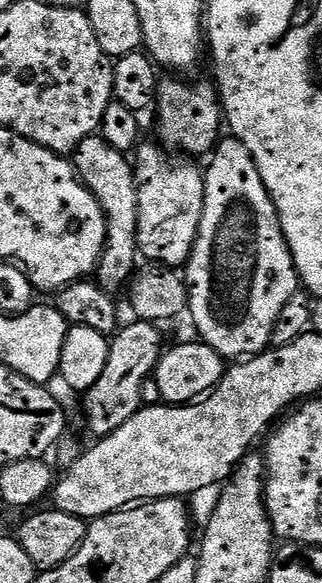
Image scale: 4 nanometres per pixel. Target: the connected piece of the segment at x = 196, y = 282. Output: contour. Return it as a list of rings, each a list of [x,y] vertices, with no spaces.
[[[235,138],[218,139],[217,147],[208,157],[209,169],[204,169],[205,201],[199,234],[183,277],[188,288],[188,315],[193,315],[200,343],[211,346],[223,358],[258,356],[270,347],[275,322],[283,306],[291,302],[299,290],[297,267],[285,241],[275,206],[263,186],[263,178],[243,142]]]

